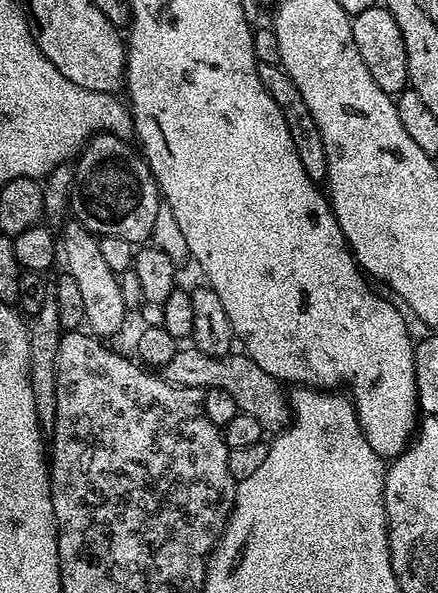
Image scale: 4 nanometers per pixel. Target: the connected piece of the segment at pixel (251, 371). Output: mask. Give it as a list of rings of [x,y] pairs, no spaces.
[[[183,345],[176,349],[173,357],[161,369],[161,377],[166,383],[172,383],[178,387],[225,389],[232,395],[233,401],[237,401],[240,412],[249,417],[257,417],[257,421],[261,421],[263,430],[267,433],[282,431],[293,418],[285,391],[283,395],[284,384],[274,379],[269,373],[265,373],[261,365],[257,365],[257,361],[250,359],[246,353],[206,355],[194,345]]]

